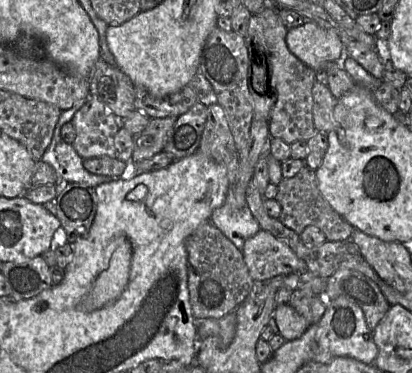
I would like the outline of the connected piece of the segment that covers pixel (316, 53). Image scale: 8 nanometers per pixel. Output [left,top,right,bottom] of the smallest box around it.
[286,22,346,72]

